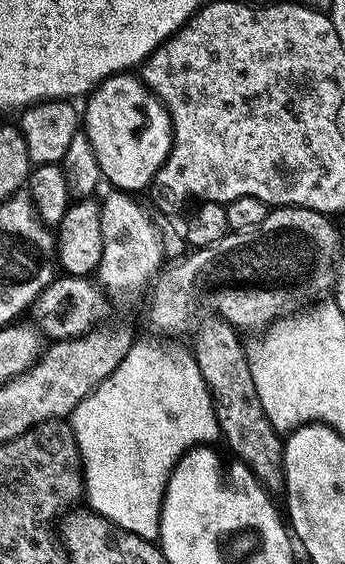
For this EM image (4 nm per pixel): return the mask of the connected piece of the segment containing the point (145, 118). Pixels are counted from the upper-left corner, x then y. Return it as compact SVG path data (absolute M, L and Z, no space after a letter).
M133 72L114 73L108 79L104 79L94 88L94 92L85 98L84 104L84 132L88 143L92 143L92 151L96 151L96 163L100 163L100 171L103 178L107 182L111 181L113 188L118 191L135 191L134 189L142 189L151 184L156 175L156 171L160 171L160 167L164 163L164 159L168 159L170 148L174 142L174 132L172 131L172 123L170 122L170 112L166 110L160 98L146 85L142 84L141 76L135 75Z

